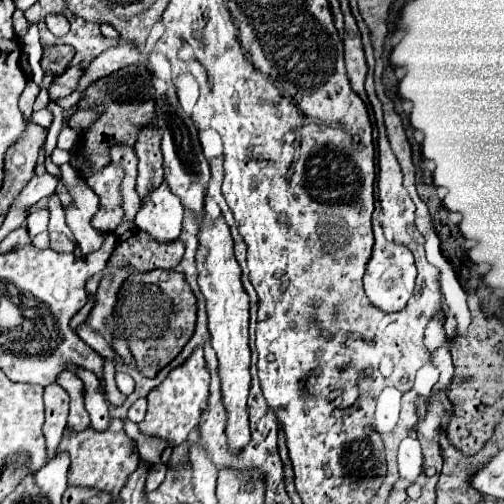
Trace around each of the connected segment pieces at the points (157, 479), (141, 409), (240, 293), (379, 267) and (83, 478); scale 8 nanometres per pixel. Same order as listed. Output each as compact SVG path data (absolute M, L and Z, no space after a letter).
M156 464L150 468L147 475L144 490L146 493L152 492L164 481L167 472L165 464Z
M137 399L137 401L129 407L127 417L129 417L133 423L139 423L139 421L145 417L145 409L147 409L147 399Z
M221 217L217 223L203 225L199 231L199 249L197 249L197 269L199 269L199 287L207 299L207 315L209 315L209 331L211 343L219 359L217 375L221 379L223 405L227 413L227 447L231 453L239 453L249 441L249 417L247 417L247 393L251 385L249 377L249 295L241 285L241 267L233 255L233 239L225 219Z
M377 217L373 219L373 233L375 233L375 245L373 245L373 257L367 265L367 273L363 277L365 283L365 293L369 297L369 301L381 309L383 313L397 313L401 311L407 301L413 295L413 287L415 287L415 277L417 277L417 267L415 267L415 257L413 253L405 247L405 245L397 245L393 241L387 241L383 235L383 229L377 221Z
M109 419L109 427L105 431L95 431L93 427L75 431L67 427L57 447L57 455L61 455L63 451L67 451L71 457L69 485L71 487L91 487L91 489L95 487L97 491L109 493L113 501L119 497L129 475L139 467L139 457L135 457L133 441L125 435L121 419Z

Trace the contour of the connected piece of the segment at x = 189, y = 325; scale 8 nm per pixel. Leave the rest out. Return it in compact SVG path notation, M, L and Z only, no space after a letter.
M125 269L127 279L121 283L117 303L113 309L115 339L125 339L135 359L135 369L145 377L155 377L191 339L195 331L197 299L191 293L183 273L175 269L165 271L137 271Z

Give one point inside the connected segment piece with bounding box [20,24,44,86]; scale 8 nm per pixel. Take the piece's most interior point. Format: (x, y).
(30, 43)

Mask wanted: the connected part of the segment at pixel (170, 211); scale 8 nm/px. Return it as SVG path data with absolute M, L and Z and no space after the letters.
M165 183L143 199L141 211L135 217L137 229L145 231L159 243L175 241L181 233L181 221L183 221L183 205L171 193L171 189L165 187Z

